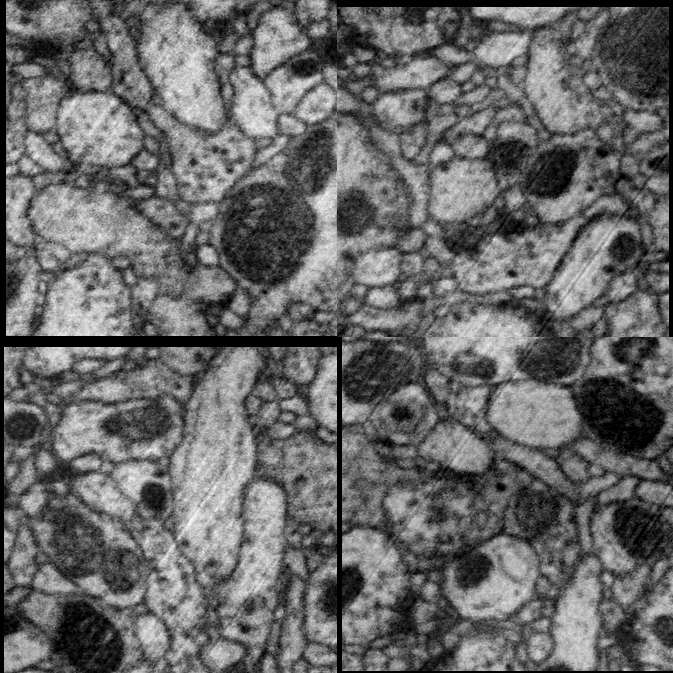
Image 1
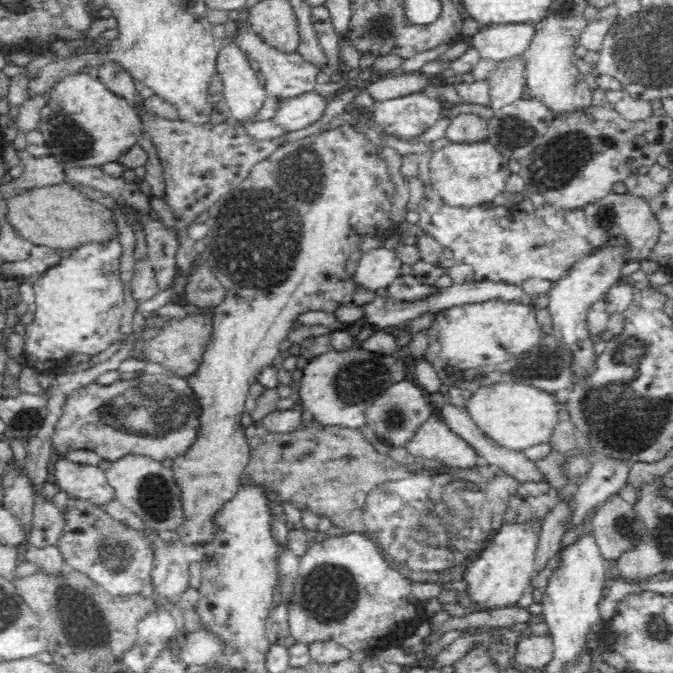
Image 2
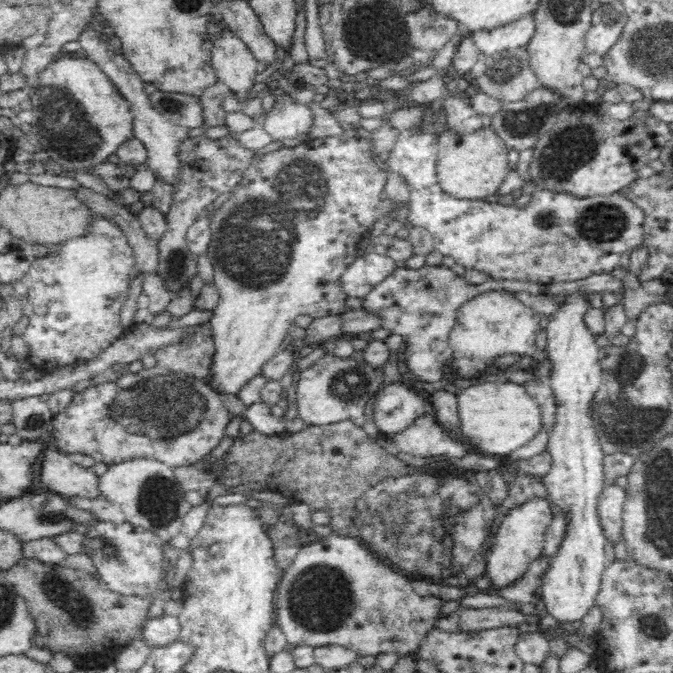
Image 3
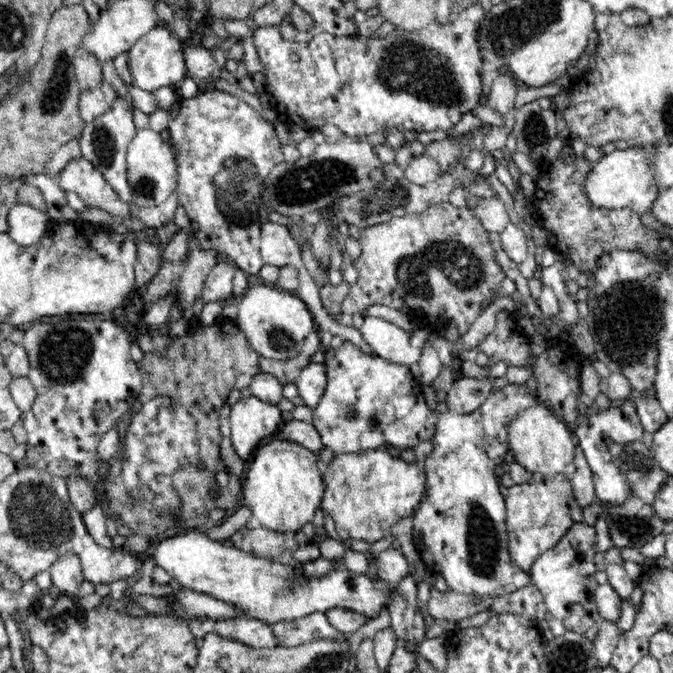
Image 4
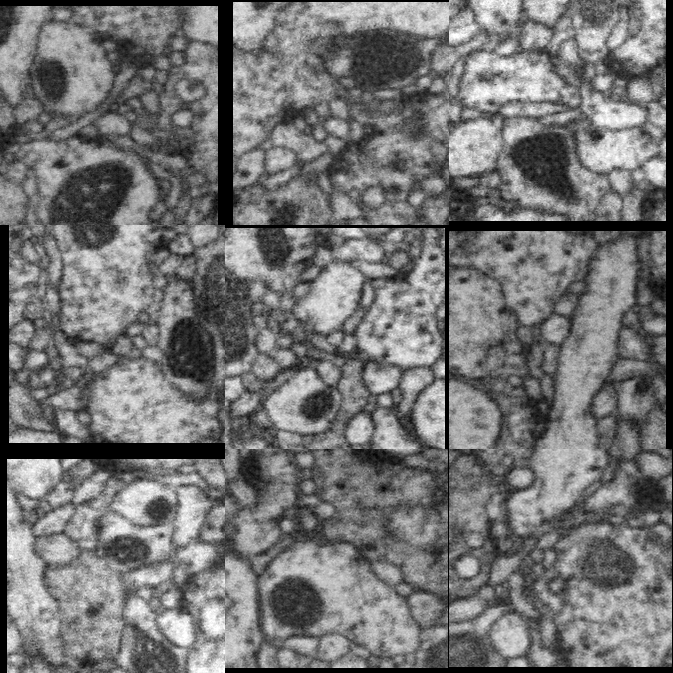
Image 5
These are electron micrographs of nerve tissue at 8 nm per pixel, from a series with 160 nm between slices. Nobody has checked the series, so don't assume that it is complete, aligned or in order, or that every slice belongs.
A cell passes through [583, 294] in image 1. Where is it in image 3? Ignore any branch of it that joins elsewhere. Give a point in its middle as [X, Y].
[576, 480]

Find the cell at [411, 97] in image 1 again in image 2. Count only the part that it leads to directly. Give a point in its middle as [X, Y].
[411, 116]

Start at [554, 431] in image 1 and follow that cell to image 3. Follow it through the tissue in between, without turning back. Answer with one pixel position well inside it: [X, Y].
[500, 418]

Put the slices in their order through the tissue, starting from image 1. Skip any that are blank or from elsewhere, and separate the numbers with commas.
1, 2, 3, 4, 5

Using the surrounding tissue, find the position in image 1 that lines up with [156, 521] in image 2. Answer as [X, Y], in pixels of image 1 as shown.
[160, 531]

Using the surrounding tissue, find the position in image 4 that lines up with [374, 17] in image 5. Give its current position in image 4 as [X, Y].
[658, 308]

